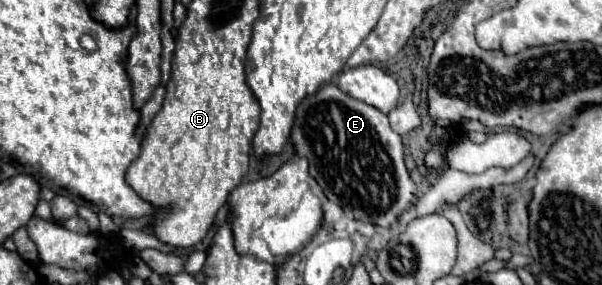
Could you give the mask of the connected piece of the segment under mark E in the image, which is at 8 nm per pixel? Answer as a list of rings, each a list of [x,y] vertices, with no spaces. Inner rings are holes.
[[[325,84],[317,94],[307,96],[299,104],[297,120],[291,130],[291,140],[297,148],[297,154],[309,160],[309,172],[319,182],[325,196],[331,202],[339,204],[347,214],[353,214],[353,218],[361,222],[371,222],[381,228],[389,228],[397,224],[397,218],[405,210],[409,210],[409,206],[413,206],[417,186],[405,166],[401,136],[391,130],[389,118],[383,112],[367,106],[365,102],[353,100],[337,86]]]

